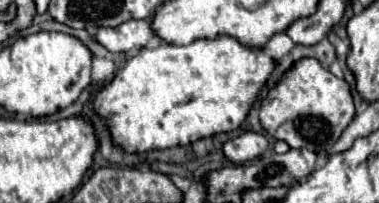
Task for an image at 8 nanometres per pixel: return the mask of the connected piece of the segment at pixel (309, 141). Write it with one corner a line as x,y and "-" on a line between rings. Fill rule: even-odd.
300,59
260,105
262,127
272,137
286,141
292,149
308,149
314,153
330,149
354,115
356,107
348,83
332,75
316,59

